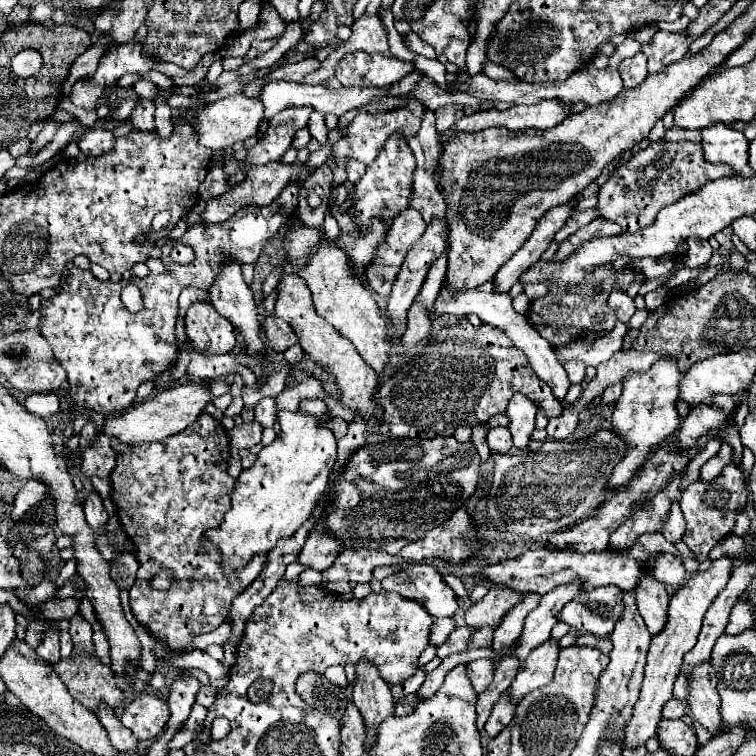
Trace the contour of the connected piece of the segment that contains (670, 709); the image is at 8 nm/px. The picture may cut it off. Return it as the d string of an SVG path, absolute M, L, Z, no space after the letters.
M671 699L665 707L663 707L663 717L665 719L681 719L685 715L685 703L679 699Z

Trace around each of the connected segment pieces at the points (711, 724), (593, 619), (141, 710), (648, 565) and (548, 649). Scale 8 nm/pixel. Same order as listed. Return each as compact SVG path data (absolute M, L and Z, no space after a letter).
M711 663L699 665L699 669L691 673L691 697L687 699L687 705L693 719L709 729L711 735L717 735L721 731L721 697L717 693L717 675Z
M615 585L579 593L557 613L557 621L567 623L577 631L605 637L621 619L625 609L623 595L625 591L617 589Z
M137 695L121 713L121 723L133 731L141 741L155 739L169 719L169 707L157 695Z
M659 553L643 561L643 577L639 579L639 585L633 591L637 599L637 609L651 635L655 635L663 627L663 621L667 619L667 605L669 605L669 593L665 585L657 581L653 575L657 559Z
M549 639L547 643L539 645L535 653L529 653L527 661L521 663L513 683L507 689L507 695L513 703L521 701L527 693L531 693L537 687L543 687L551 681L555 671L555 657L559 653L559 645L555 639Z

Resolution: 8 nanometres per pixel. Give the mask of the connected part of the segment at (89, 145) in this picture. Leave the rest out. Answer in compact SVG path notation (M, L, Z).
M103 129L89 131L79 141L79 149L87 157L99 157L101 153L111 151L113 147L115 147L115 135L109 131L103 131Z

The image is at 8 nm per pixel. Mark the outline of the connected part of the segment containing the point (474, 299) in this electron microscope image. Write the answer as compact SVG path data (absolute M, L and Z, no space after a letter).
M491 281L477 287L477 289L471 289L467 293L461 293L461 295L449 295L449 293L439 293L437 297L437 303L433 307L433 315L479 315L483 323L489 323L493 327L499 327L511 341L517 349L521 349L529 363L531 363L531 369L537 373L537 377L541 381L545 381L551 389L553 389L553 395L557 399L563 399L567 395L567 389L569 389L569 379L567 379L567 373L563 369L563 365L557 361L555 353L553 353L553 347L549 345L547 339L543 339L539 335L539 331L535 327L531 327L525 319L525 315L519 315L513 305L511 305L511 297L507 293L503 295L491 295L493 289L491 289Z

